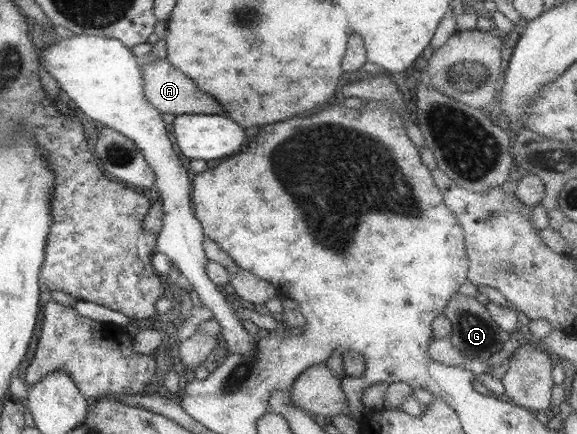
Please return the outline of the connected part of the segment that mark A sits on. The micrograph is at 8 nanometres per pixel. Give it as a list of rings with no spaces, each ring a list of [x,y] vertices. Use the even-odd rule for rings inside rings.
[[[157,59],[148,64],[139,62],[140,73],[143,76],[144,98],[161,115],[180,114],[214,114],[222,116],[220,104],[214,101],[208,94],[199,90],[186,75],[176,70],[166,59]]]

